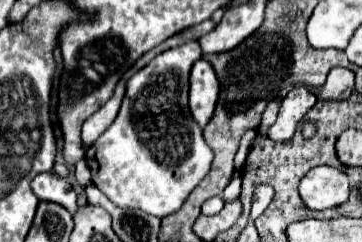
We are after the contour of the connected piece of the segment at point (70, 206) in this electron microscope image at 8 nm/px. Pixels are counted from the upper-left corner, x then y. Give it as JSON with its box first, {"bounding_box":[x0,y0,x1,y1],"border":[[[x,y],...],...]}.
{"bounding_box":[31,172,77,214],"border":[[[43,172],[33,178],[31,188],[35,196],[39,196],[43,202],[55,202],[63,206],[69,214],[75,214],[77,210],[77,194],[71,188],[67,178],[59,178],[53,172]]]}

